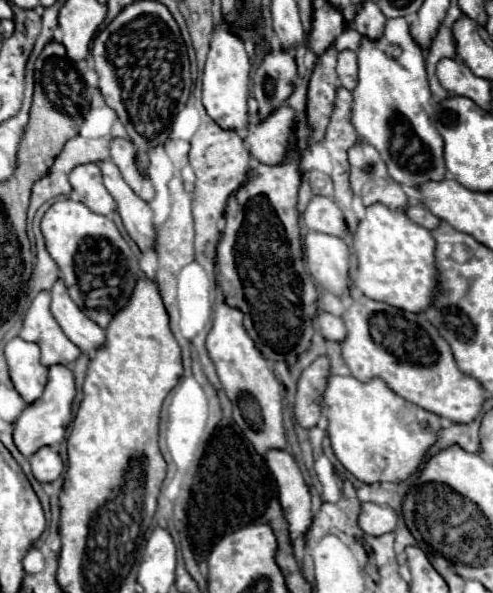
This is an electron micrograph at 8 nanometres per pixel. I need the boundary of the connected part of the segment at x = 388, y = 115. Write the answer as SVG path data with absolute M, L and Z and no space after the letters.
M388 19L384 35L378 41L368 41L362 37L362 45L358 51L358 87L352 91L354 103L352 103L352 125L362 141L374 145L382 159L388 163L388 173L394 181L400 185L420 187L426 181L442 181L446 177L446 165L444 165L444 141L440 133L436 133L436 127L432 125L432 95L428 89L426 69L424 69L424 53L416 45L416 41L410 35L408 23L398 19Z

